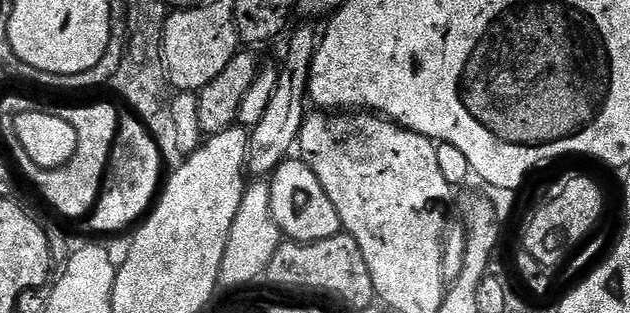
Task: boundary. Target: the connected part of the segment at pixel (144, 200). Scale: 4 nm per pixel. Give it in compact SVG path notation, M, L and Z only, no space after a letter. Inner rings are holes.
M127 110L120 111L113 150L109 154L107 172L103 175L103 189L99 191L99 201L91 215L85 220L89 231L119 232L122 228L130 229L148 215L161 188L159 171L163 168L159 144L151 137L150 130L138 116Z

